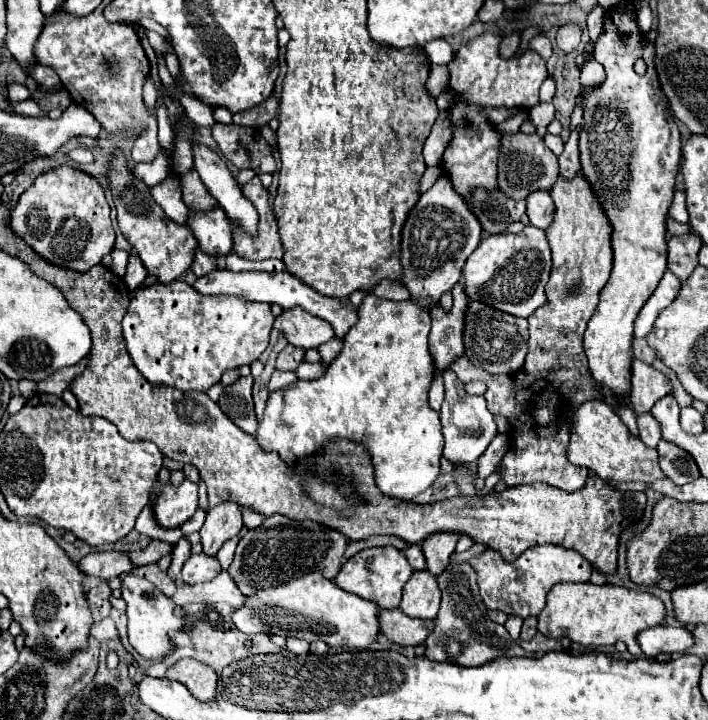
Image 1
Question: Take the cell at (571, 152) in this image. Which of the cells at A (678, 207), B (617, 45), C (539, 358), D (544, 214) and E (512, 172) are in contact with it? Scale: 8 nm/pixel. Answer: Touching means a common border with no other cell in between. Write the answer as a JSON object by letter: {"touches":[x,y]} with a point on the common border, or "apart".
{"A":"apart","B":{"touches":[579,150]},"C":{"touches":[570,178]},"D":"apart","E":{"touches":[558,165]}}

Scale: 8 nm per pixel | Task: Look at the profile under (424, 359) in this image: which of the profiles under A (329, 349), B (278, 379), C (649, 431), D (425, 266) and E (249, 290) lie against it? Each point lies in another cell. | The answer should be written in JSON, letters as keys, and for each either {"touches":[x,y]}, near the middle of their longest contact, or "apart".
{"A":{"touches":[338,354]},"B":{"touches":[284,386]},"C":"apart","D":{"touches":[419,306]},"E":{"touches":[352,326]}}

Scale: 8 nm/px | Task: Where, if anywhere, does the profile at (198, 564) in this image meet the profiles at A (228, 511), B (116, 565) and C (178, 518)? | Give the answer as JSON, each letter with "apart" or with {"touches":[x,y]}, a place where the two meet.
{"A":{"touches":[208,554]},"B":"apart","C":"apart"}

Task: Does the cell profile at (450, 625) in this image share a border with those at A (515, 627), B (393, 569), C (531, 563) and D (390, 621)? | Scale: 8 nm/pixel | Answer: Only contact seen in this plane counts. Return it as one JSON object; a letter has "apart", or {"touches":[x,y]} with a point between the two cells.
{"A":{"touches":[509,633]},"B":"apart","C":{"touches":[478,586]},"D":{"touches":[431,632]}}

